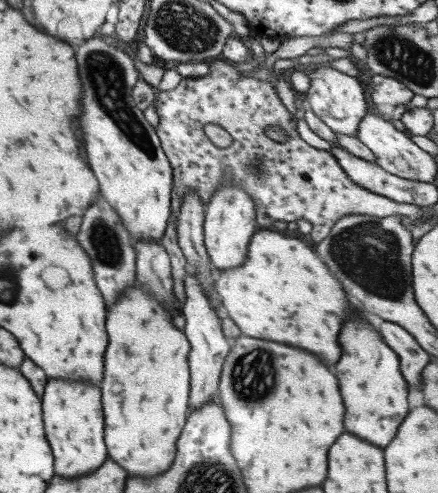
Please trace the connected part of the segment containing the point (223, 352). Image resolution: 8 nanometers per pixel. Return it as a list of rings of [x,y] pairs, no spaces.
[[[190,270],[185,273],[183,291],[185,299],[182,304],[178,304],[177,312],[185,318],[182,332],[190,345],[190,350],[187,354],[190,381],[188,411],[195,411],[195,409],[199,409],[209,401],[215,401],[215,397],[218,397],[219,373],[232,342],[228,341],[224,334],[221,333],[221,320],[217,317],[213,305],[209,305],[209,301],[205,297],[197,277],[193,277]]]

